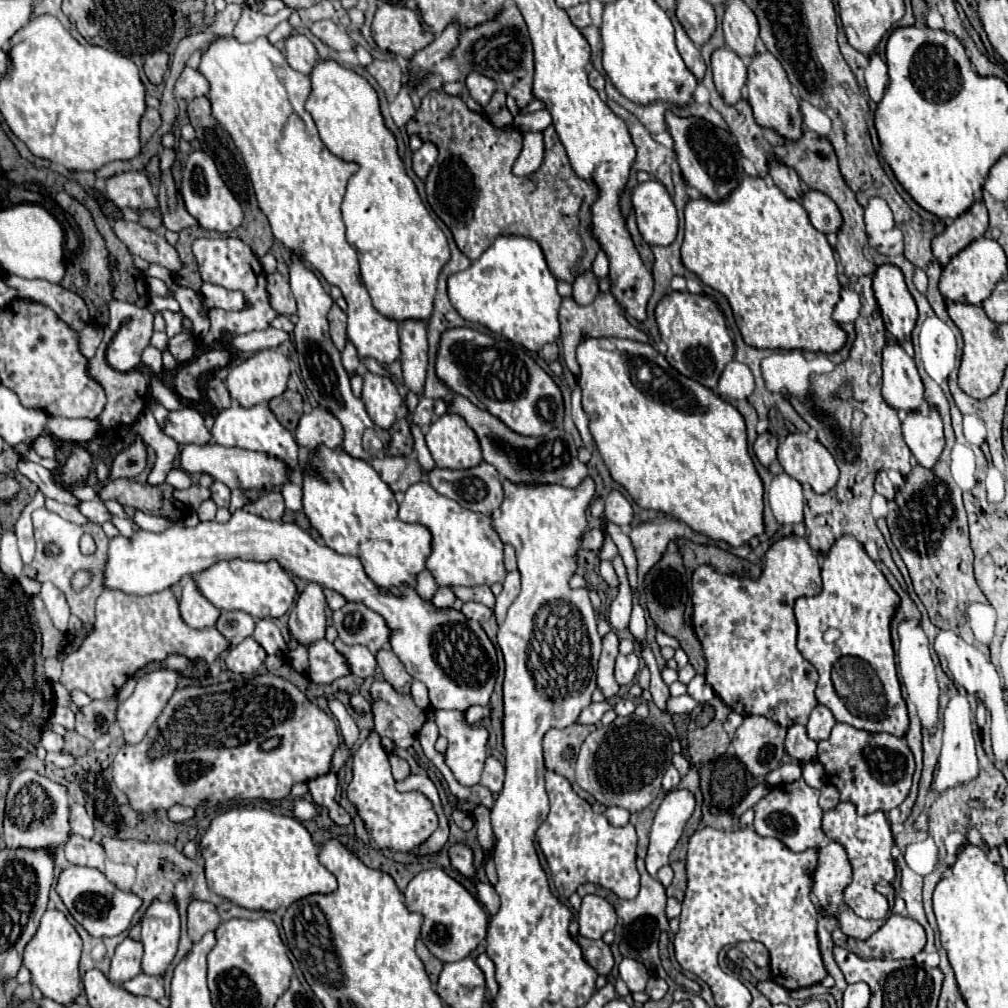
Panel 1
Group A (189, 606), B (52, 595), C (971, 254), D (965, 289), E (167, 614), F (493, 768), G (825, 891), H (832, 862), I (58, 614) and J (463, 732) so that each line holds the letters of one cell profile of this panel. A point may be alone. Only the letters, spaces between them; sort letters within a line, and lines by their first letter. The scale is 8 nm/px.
A
B I
C D
E
F
G H
J

